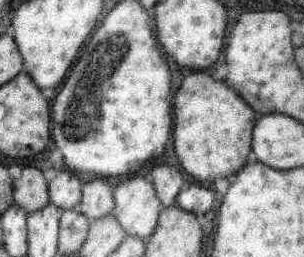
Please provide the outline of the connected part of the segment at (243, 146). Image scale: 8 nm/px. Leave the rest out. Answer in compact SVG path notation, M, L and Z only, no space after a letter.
M191 74L187 76L179 90L173 96L173 114L177 114L177 126L173 126L173 146L175 146L175 156L179 158L181 168L195 178L199 184L211 185L211 180L215 178L225 178L225 176L233 176L237 173L243 164L245 158L249 154L249 146L251 142L251 128L253 124L261 118L259 113L255 114L255 110L248 106L235 91L230 90L225 82L214 80L210 74Z

